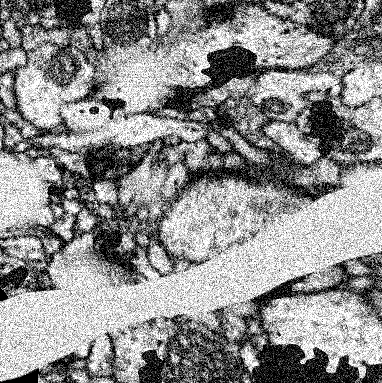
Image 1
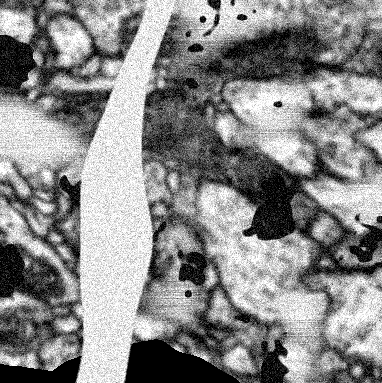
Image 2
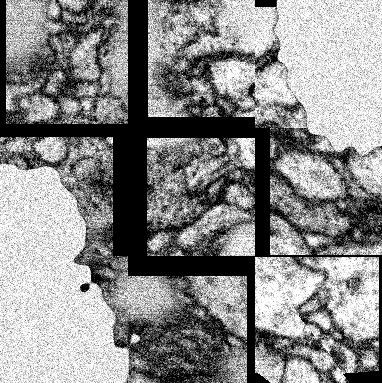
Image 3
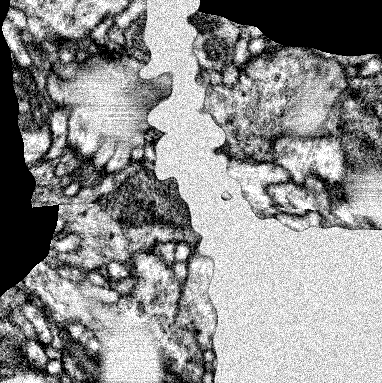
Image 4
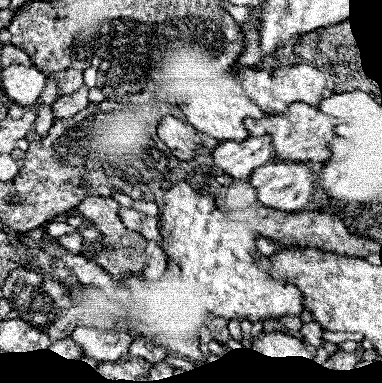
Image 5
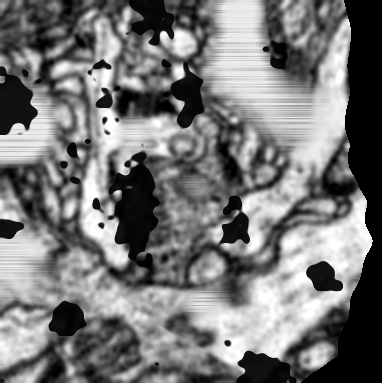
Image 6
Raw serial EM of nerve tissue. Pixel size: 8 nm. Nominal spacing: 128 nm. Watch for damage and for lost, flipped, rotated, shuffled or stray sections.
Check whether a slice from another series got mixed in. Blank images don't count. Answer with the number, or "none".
6

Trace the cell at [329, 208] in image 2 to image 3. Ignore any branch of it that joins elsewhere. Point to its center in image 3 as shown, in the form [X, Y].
[313, 175]

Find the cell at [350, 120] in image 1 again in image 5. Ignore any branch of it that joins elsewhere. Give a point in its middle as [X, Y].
[302, 132]

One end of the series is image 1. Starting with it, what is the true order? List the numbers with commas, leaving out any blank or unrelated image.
1, 3, 5, 2, 4

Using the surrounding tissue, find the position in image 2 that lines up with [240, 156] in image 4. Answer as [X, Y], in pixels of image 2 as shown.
[245, 63]

